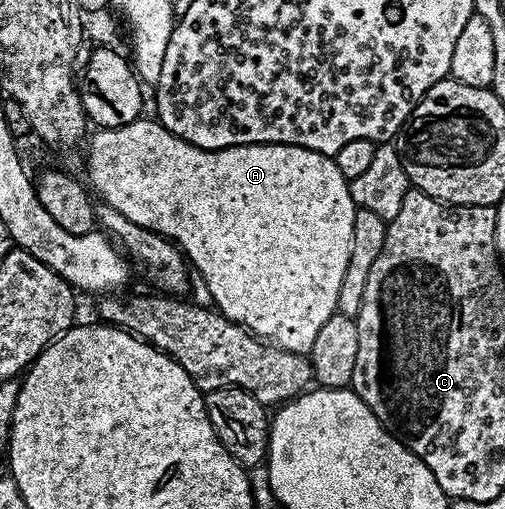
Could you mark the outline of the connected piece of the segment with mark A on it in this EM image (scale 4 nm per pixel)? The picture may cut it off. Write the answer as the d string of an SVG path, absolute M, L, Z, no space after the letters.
M140 118L120 128L101 128L90 133L86 141L88 144L85 180L93 189L94 195L102 203L117 210L117 214L125 214L129 222L148 228L151 232L174 242L179 251L187 257L197 276L199 271L199 276L211 295L210 303L223 315L228 316L234 324L243 325L264 341L276 344L287 352L310 353L321 326L325 326L325 322L329 322L329 318L337 311L337 294L341 291L341 278L345 278L345 266L349 266L349 250L353 238L356 206L351 197L351 185L343 177L341 170L337 170L334 159L292 144L242 144L217 150L198 148L177 138L177 134L165 130L165 126L160 124L158 119L147 119Z

